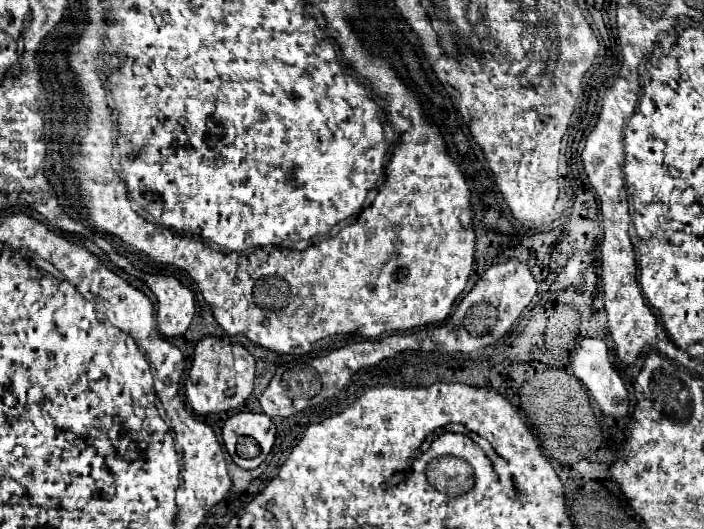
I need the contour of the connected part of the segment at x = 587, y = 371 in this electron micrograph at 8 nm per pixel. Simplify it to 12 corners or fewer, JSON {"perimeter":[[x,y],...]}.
{"perimeter":[[582,337],[574,375],[612,417],[628,415],[628,391],[602,339]]}

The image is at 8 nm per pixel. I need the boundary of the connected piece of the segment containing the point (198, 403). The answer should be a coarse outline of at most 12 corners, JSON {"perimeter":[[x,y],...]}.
{"perimeter":[[204,337],[184,383],[196,415],[240,407],[254,389],[254,357]]}

